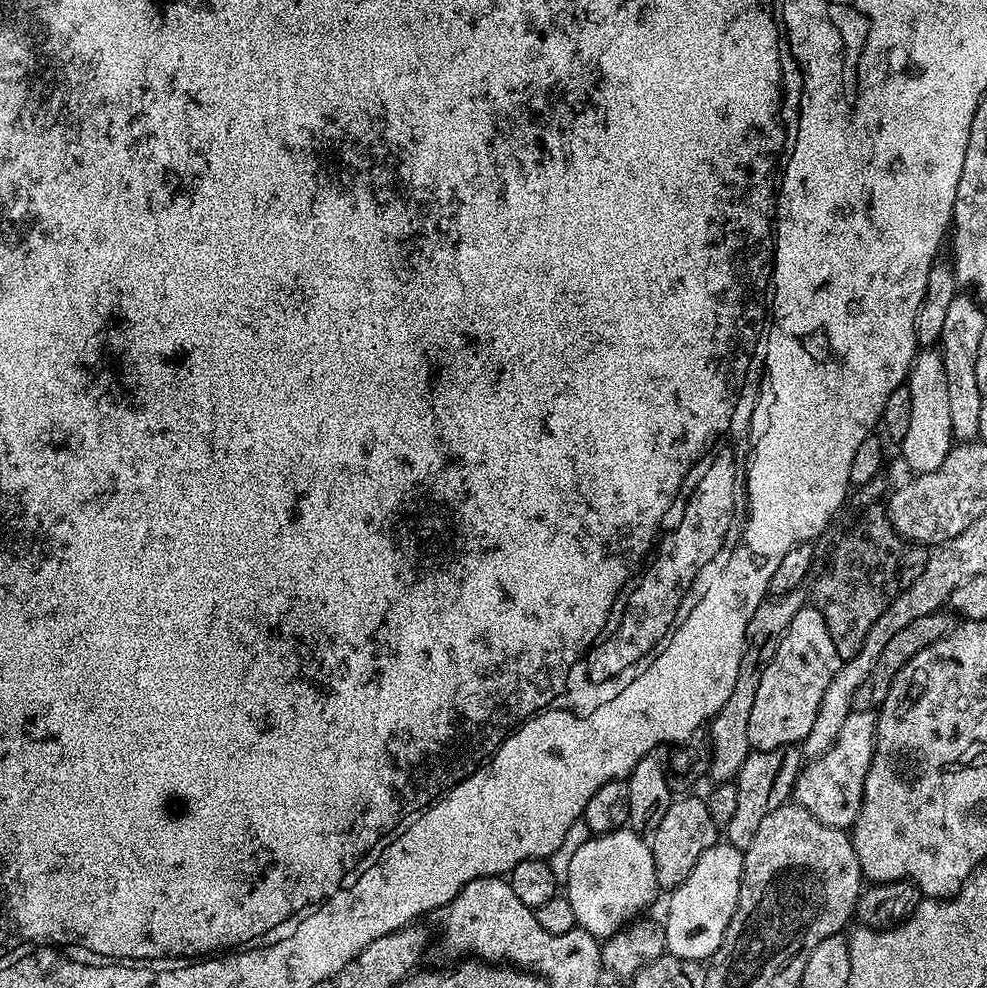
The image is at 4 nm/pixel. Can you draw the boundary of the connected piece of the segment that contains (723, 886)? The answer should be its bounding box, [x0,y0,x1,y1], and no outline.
[662,842,744,961]

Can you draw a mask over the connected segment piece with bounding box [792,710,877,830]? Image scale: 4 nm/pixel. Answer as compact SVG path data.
M851 712L842 722L840 737L830 750L826 750L800 769L796 785L792 787L795 803L801 804L818 822L826 826L834 826L845 830L856 823L856 815L860 813L860 799L864 797L864 779L870 770L872 746L876 743L877 713Z

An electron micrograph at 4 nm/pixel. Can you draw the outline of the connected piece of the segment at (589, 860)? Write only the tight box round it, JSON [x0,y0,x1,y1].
[566,830,658,938]

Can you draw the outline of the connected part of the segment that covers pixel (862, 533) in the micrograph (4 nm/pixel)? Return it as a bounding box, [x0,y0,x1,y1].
[810,506,929,661]

